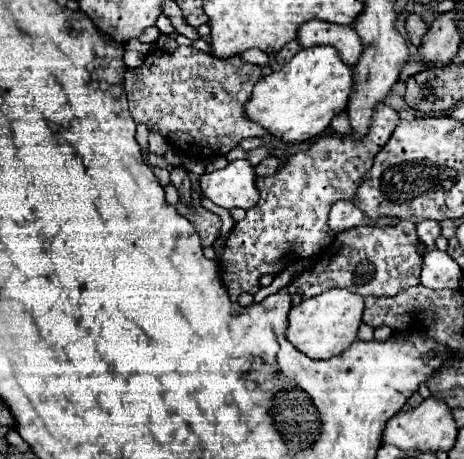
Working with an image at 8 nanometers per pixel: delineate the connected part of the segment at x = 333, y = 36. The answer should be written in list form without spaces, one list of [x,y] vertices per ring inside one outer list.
[[[321,20],[305,22],[297,32],[297,40],[303,50],[311,46],[333,46],[339,50],[341,60],[345,60],[349,66],[355,66],[363,52],[361,38],[351,26],[339,26]]]

